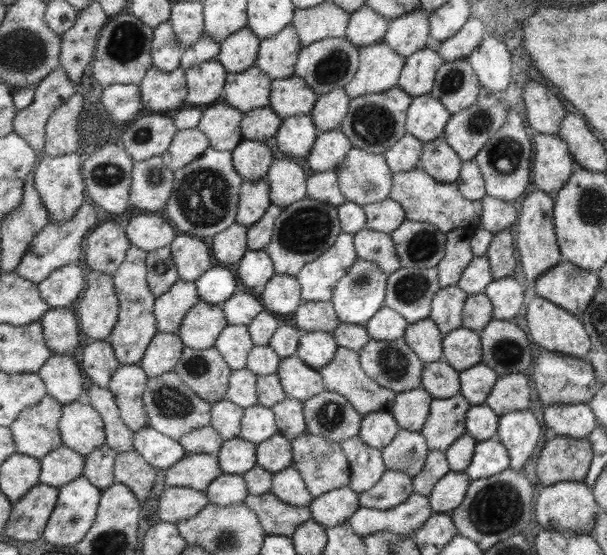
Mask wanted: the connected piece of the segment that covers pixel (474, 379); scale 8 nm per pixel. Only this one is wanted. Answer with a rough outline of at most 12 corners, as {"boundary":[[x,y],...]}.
{"boundary":[[482,363],[459,371],[459,394],[484,403],[497,379]]}

